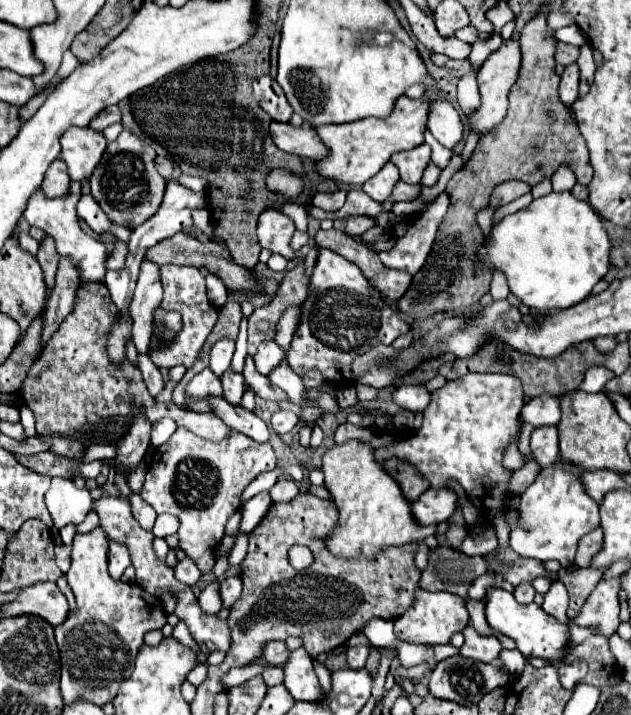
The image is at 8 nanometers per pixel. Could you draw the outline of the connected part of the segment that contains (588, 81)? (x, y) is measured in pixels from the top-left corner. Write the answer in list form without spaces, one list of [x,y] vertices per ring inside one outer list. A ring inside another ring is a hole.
[[[584,44],[580,48],[578,66],[580,66],[580,96],[584,96],[584,94],[588,94],[590,86],[592,86],[592,78],[594,78],[594,70],[596,70],[596,64],[592,60],[592,46],[590,44]]]

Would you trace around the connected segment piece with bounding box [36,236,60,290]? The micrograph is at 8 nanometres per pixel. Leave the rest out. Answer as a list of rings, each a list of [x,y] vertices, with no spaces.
[[[46,236],[46,238],[40,242],[40,250],[38,250],[38,254],[36,254],[36,260],[38,260],[38,264],[42,266],[42,272],[44,272],[44,280],[46,280],[48,290],[52,290],[60,256],[58,256],[56,246],[54,246],[54,242],[52,242],[50,236]]]

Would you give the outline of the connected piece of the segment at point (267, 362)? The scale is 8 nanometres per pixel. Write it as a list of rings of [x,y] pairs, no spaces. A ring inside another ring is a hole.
[[[262,342],[256,350],[256,356],[254,356],[256,370],[260,374],[268,374],[272,368],[276,368],[280,364],[282,356],[284,356],[284,352],[276,342]]]

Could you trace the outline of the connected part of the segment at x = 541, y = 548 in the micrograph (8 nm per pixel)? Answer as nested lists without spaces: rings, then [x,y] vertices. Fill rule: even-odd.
[[[556,462],[552,468],[542,470],[534,484],[528,486],[520,496],[520,500],[518,524],[510,534],[510,548],[520,558],[554,558],[564,568],[568,568],[574,562],[580,538],[600,526],[598,504],[588,494],[584,494],[578,474],[564,470],[564,462]]]

